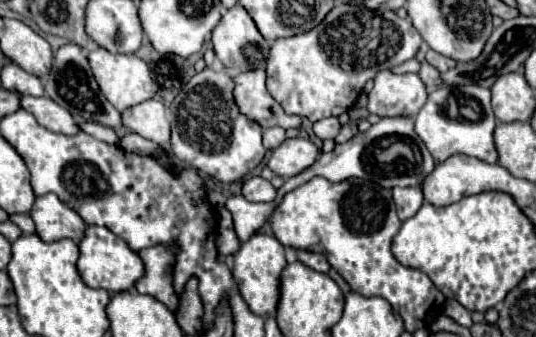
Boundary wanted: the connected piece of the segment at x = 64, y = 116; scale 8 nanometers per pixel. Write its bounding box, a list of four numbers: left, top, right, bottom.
[22,96,82,136]

